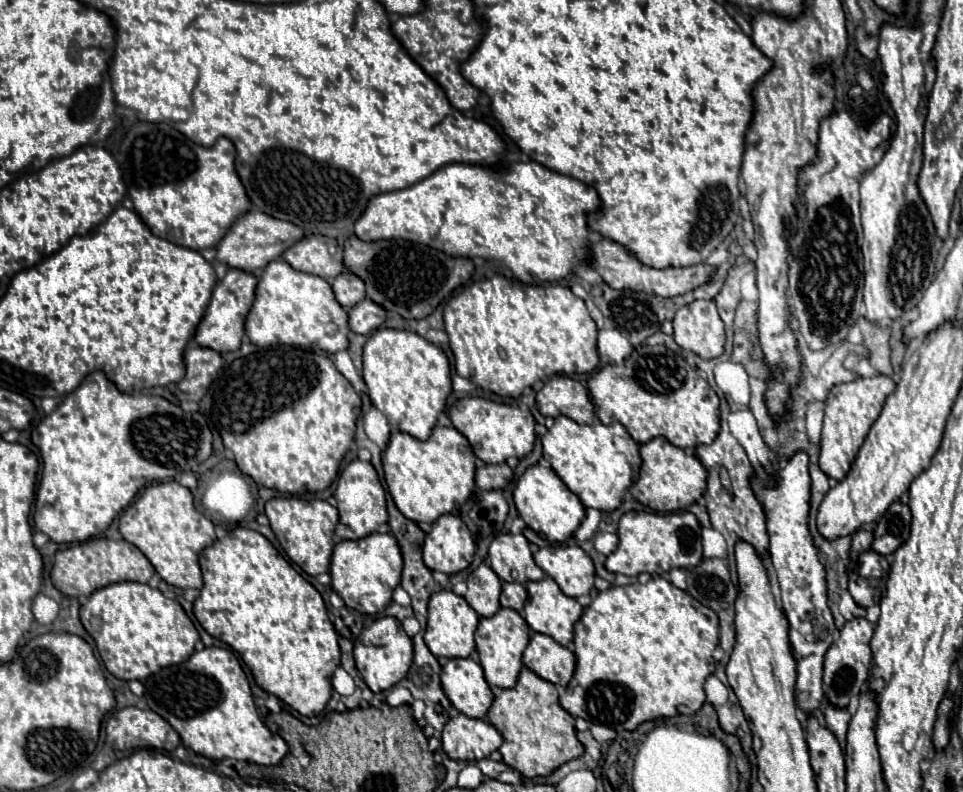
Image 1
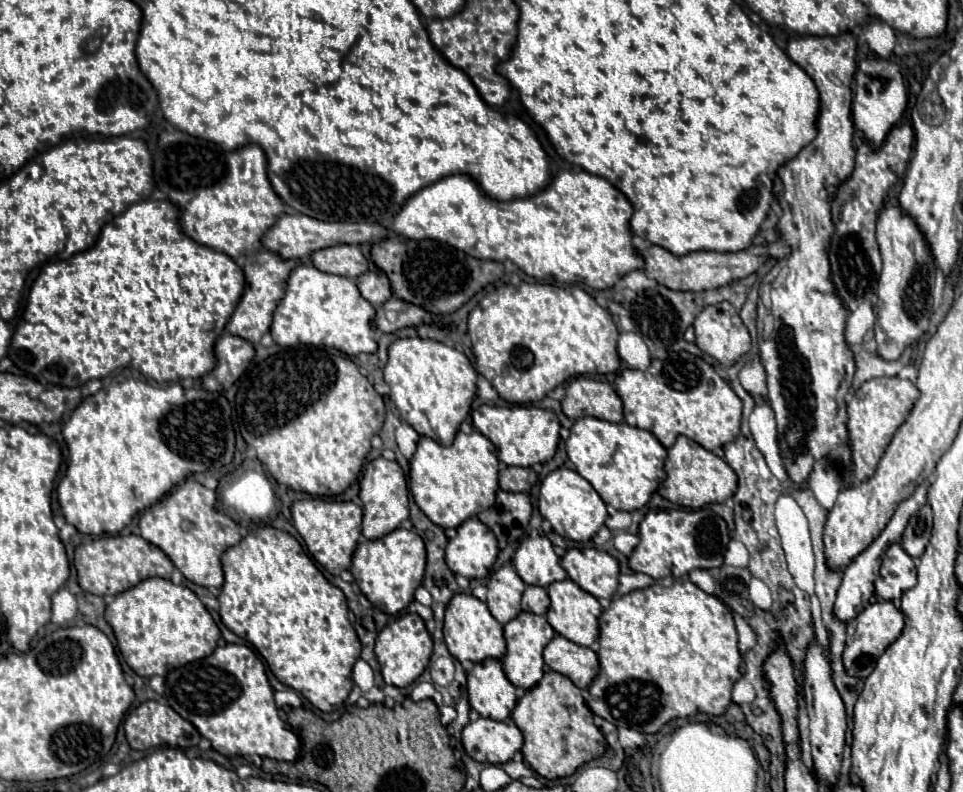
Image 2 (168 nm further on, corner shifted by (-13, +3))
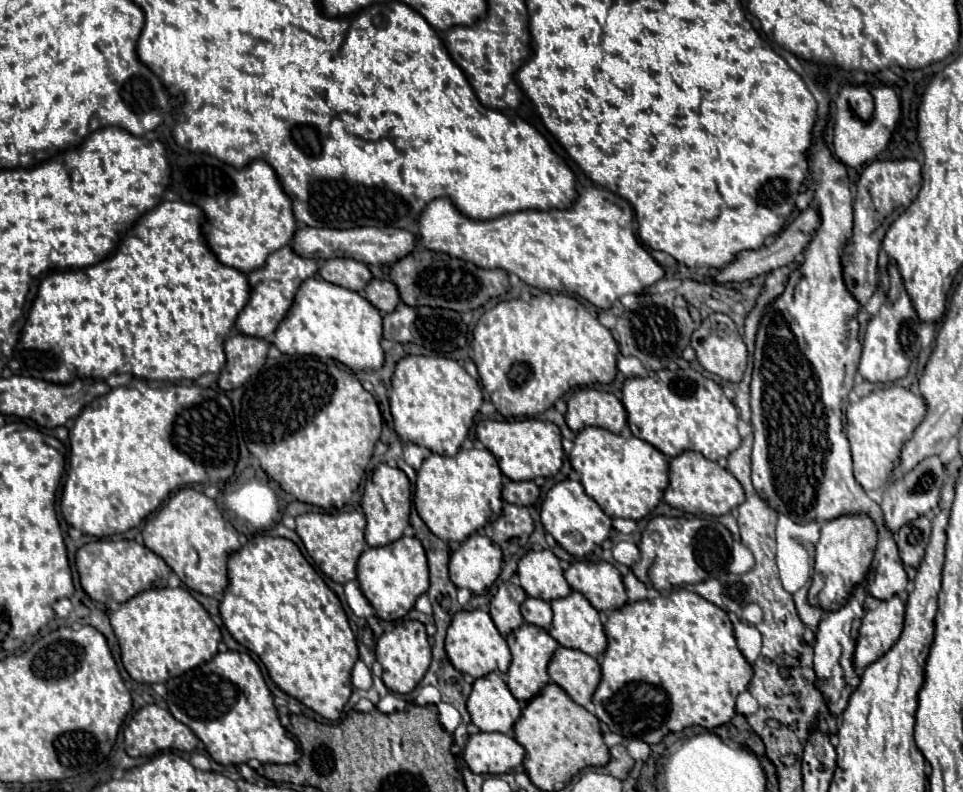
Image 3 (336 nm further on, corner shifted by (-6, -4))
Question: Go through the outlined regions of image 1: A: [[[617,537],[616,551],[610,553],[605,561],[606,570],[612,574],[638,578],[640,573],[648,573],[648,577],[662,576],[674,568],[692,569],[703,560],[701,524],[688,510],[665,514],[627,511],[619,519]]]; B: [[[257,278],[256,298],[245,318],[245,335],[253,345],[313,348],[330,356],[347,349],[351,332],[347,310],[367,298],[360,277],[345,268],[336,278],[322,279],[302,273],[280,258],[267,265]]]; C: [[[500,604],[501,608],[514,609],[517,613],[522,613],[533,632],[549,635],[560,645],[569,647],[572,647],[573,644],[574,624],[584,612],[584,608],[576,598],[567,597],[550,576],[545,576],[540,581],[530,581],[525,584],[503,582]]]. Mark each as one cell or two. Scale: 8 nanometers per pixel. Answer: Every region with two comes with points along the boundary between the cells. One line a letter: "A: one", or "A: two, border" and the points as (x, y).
A: one
B: two, border (329, 280), (333, 295), (347, 309)
C: two, border (525, 584), (527, 598), (522, 612)

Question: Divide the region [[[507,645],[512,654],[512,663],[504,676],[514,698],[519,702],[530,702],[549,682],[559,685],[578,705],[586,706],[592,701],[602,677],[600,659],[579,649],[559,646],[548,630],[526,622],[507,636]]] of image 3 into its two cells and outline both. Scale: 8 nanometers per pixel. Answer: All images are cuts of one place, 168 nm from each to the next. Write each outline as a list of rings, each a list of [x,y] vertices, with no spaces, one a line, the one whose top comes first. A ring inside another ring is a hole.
[[[525,622],[507,636],[507,645],[512,654],[512,663],[508,672],[504,674],[506,683],[514,694],[514,698],[517,698],[519,702],[530,702],[551,682],[548,666],[559,643],[550,636],[548,630]]]
[[[559,646],[548,666],[551,682],[559,685],[572,701],[586,706],[593,699],[602,677],[600,659],[579,649]]]

